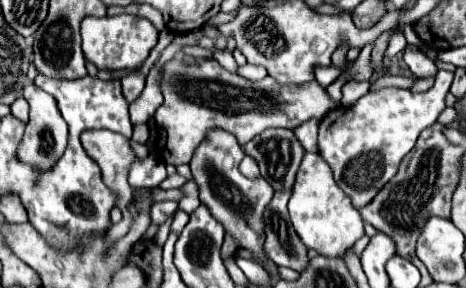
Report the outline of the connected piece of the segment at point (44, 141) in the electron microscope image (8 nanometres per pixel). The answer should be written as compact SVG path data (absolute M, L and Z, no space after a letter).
M27 84L25 100L29 102L31 112L29 112L29 122L27 122L25 136L19 144L17 154L19 154L19 158L23 158L23 162L31 162L39 168L49 168L63 156L63 150L67 146L67 124L65 124L63 116L59 114L55 98L51 94L47 94L45 90L41 90L39 86Z

